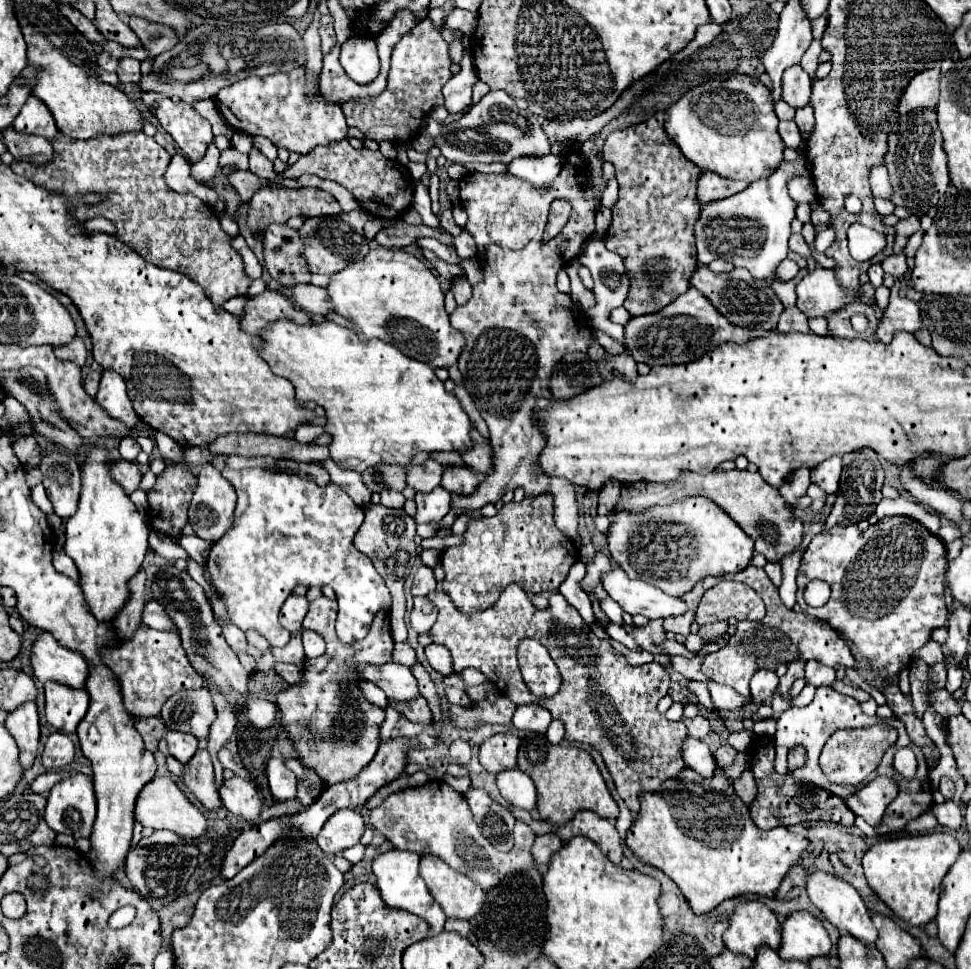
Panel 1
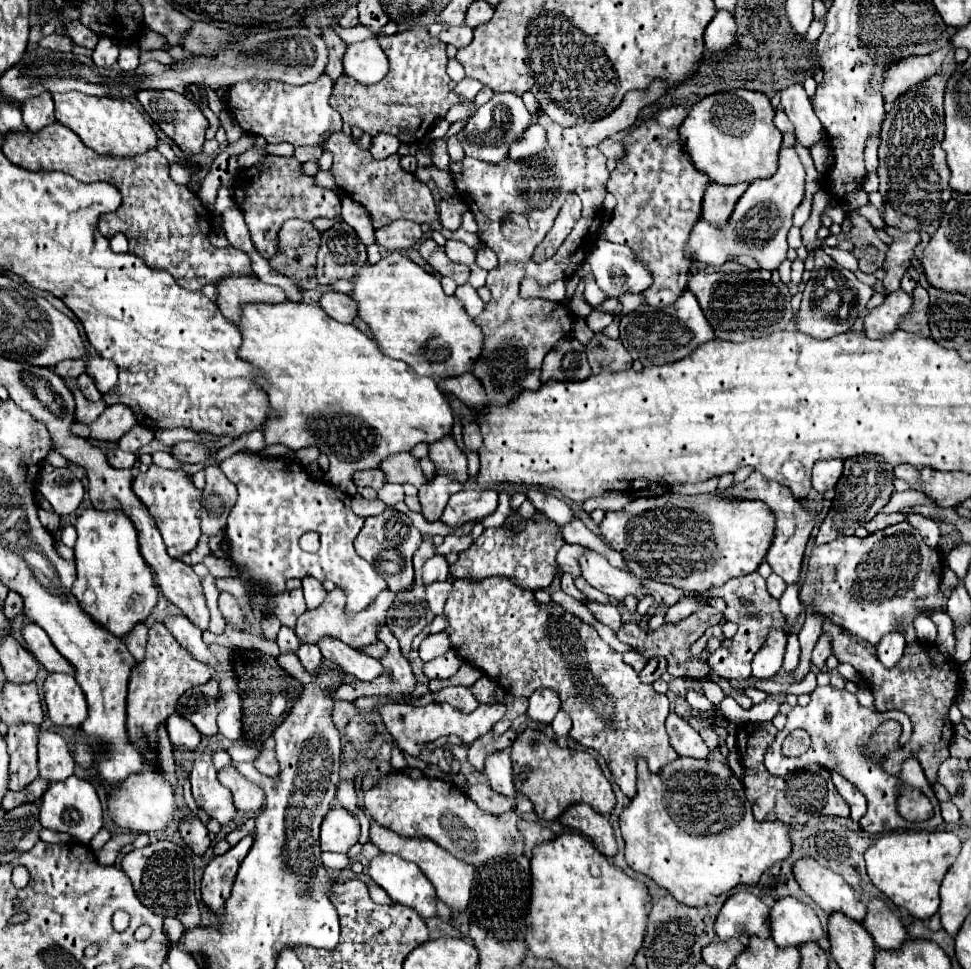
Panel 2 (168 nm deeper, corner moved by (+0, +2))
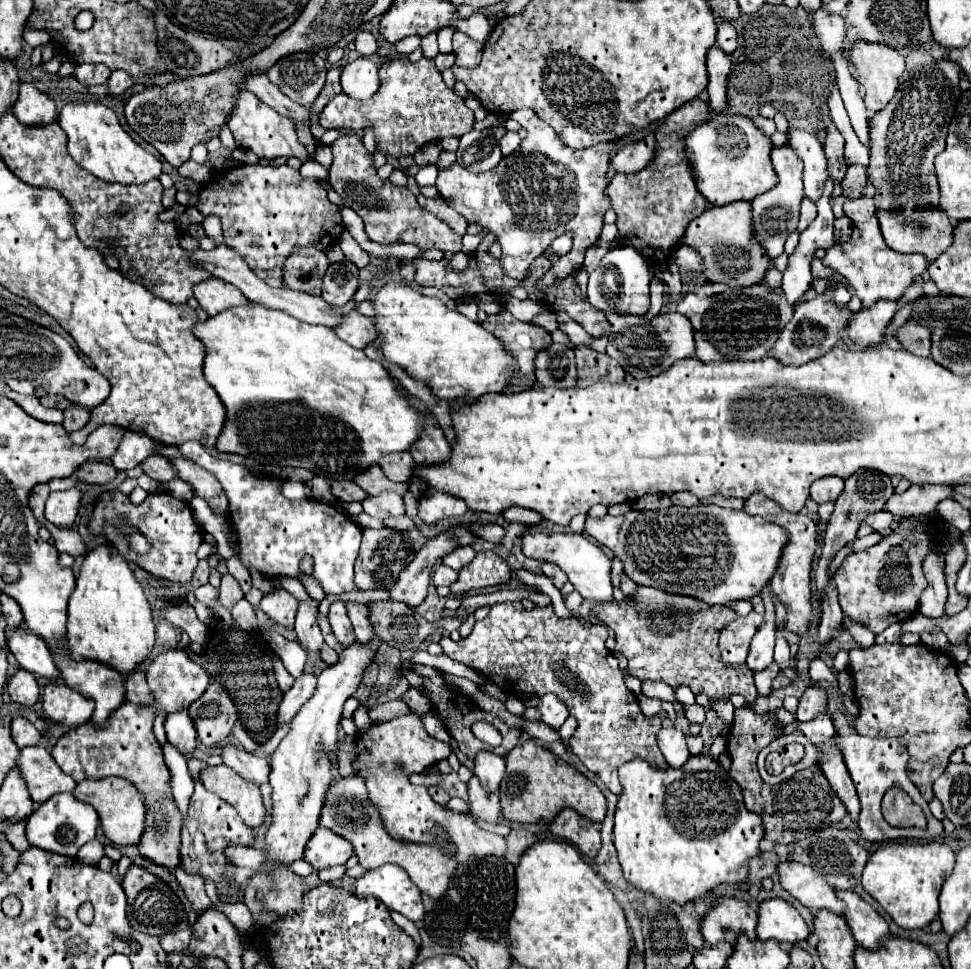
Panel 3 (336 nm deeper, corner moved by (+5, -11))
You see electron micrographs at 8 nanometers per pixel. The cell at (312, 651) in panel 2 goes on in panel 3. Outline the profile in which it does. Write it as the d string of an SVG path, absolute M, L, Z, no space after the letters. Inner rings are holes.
M303 673L303 677L295 681L295 685L283 695L283 701L279 705L279 711L277 711L279 725L289 723L299 713L299 709L311 699L315 685L317 685L317 679L311 673Z

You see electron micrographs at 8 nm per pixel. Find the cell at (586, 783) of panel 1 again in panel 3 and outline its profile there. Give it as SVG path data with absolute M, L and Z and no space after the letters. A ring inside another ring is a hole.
M527 741L515 747L505 759L507 771L499 787L503 819L517 823L551 823L559 811L571 807L593 823L603 821L605 797L599 791L599 787L593 781L589 781L583 773L579 773L575 767L557 759L557 755L553 755L549 749L541 747L535 741Z

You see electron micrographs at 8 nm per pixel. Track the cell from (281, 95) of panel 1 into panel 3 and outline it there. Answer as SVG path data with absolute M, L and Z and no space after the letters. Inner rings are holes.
M249 91L239 93L237 107L233 109L227 127L231 129L235 143L243 149L251 149L257 157L267 157L267 159L271 159L271 157L299 157L301 161L309 159L307 149L297 139L297 131L295 131L295 125L291 123L291 119L279 115L275 109L271 109L269 105L259 101Z

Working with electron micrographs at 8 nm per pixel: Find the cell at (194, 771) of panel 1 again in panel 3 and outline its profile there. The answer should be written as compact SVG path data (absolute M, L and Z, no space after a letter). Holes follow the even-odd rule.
M199 781L195 783L195 793L189 803L187 817L183 821L183 831L181 831L181 865L187 873L197 873L203 879L209 879L217 885L219 895L227 895L223 901L225 903L245 903L245 895L241 887L231 885L225 879L225 867L231 863L225 857L225 849L229 845L241 845L241 847L253 847L255 843L255 831L243 823L239 813L229 805L223 803L217 795L209 793Z

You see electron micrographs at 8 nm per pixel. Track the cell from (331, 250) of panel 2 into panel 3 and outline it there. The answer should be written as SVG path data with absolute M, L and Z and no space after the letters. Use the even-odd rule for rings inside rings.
M351 261L331 263L323 279L321 297L333 307L343 307L347 301L353 299L357 287L359 287L359 269Z

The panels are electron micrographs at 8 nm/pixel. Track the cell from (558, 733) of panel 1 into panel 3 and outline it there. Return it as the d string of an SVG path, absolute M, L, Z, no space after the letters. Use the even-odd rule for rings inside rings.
M569 715L567 717L567 721L561 725L561 729L559 729L559 735L561 735L561 739L563 739L563 743L567 743L569 741L569 737L575 733L575 729L577 729L577 719L573 717L573 715Z

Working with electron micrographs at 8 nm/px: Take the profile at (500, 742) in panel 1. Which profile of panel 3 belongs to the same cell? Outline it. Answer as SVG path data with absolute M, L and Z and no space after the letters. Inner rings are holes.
M409 659L403 661L403 669L413 669L417 675L423 677L423 685L419 687L419 691L431 701L433 711L435 711L437 717L443 721L447 733L457 741L459 749L461 749L469 759L475 759L477 751L491 751L491 753L497 753L497 755L505 757L513 747L519 745L519 737L521 737L521 729L519 729L519 727L509 727L509 725L503 723L499 717L495 717L495 715L491 715L491 713L479 709L475 703L471 703L469 697L465 697L461 691L453 689L453 687L443 679L443 675L441 675L437 669L427 667L427 665L419 665L419 663L411 663ZM475 721L489 721L489 723L493 723L493 725L501 731L501 735L503 735L503 743L501 743L499 747L491 747L491 745L479 741L479 739L473 735L473 731L471 731L471 725L473 725Z

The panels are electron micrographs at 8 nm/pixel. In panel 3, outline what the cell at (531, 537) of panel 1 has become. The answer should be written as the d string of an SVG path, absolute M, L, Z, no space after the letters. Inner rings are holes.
M481 551L477 557L459 571L459 579L451 585L451 593L467 593L471 589L493 587L507 583L513 571L505 559L493 551Z

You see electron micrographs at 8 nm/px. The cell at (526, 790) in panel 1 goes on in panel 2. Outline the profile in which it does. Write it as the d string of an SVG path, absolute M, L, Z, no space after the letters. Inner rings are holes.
M500 750L500 754L490 754L486 768L484 768L492 790L508 796L518 798L518 790L514 786L514 774L512 774L512 760L510 750Z

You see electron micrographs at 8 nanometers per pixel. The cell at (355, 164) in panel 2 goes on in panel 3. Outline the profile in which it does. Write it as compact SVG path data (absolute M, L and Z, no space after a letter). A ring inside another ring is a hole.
M357 135L349 137L339 137L333 145L333 163L331 163L331 175L329 183L331 187L341 195L347 207L355 209L355 213L363 219L365 223L365 233L371 241L381 243L381 245L391 245L391 243L413 243L419 245L421 249L441 249L441 251L461 251L461 235L457 235L443 219L427 213L425 209L419 207L415 195L407 187L397 187L387 179L381 179L377 175L377 167L373 165L373 155L365 149L363 141Z

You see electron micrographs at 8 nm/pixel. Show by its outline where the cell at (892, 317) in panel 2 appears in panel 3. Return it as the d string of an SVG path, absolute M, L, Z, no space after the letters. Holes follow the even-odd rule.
M879 299L873 307L863 307L859 313L851 315L851 321L847 325L849 337L859 347L867 347L871 343L883 341L881 333L891 323L895 311L897 311L897 303L887 299Z

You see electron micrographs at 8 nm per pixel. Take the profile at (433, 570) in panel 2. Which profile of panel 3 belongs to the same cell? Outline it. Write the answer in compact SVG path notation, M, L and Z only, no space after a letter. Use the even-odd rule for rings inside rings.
M437 565L435 571L433 571L433 583L435 587L441 587L441 585L451 585L455 583L459 577L459 573L447 565Z

